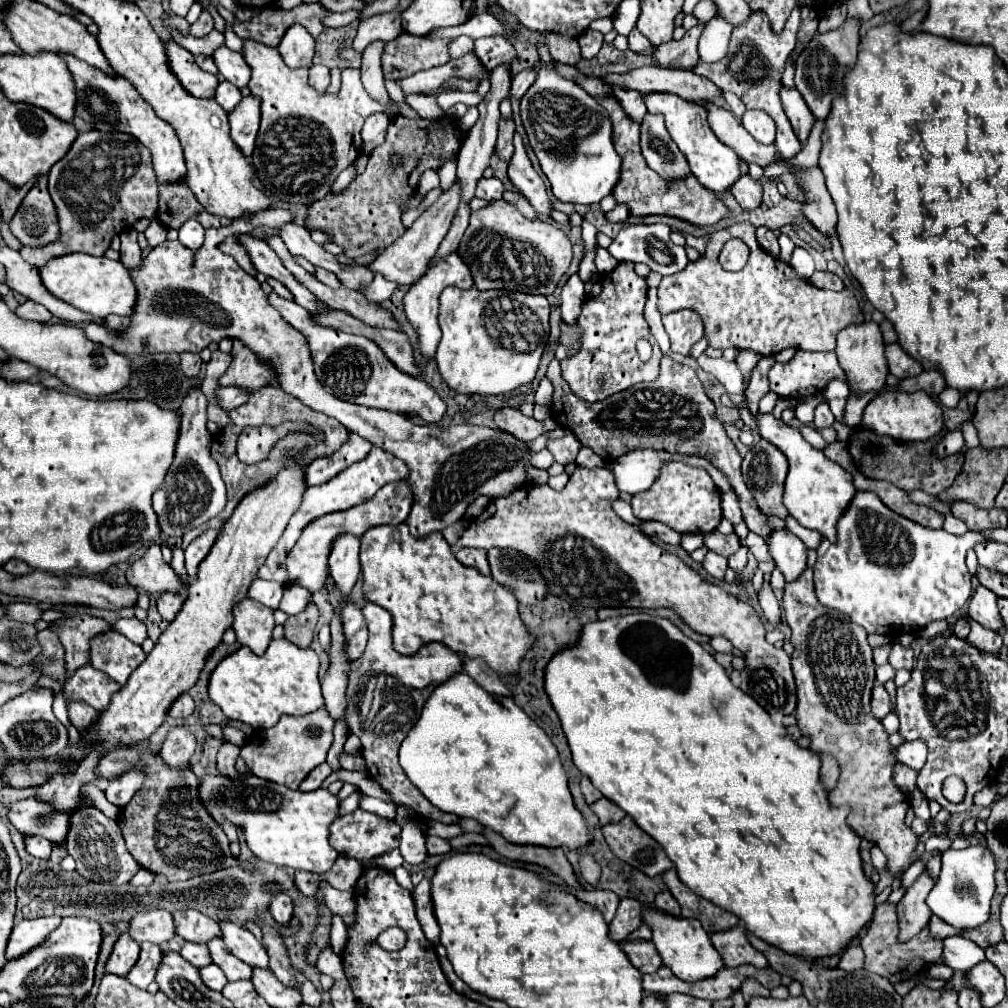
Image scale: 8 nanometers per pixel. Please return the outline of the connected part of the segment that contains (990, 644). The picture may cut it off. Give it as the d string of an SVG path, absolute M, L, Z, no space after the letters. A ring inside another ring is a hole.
M971 621L971 633L967 635L967 641L969 641L971 645L975 645L977 649L987 651L987 653L999 653L1001 647L1003 647L1001 635L999 635L997 631L985 629L985 627L981 627L981 625L975 623L975 621Z

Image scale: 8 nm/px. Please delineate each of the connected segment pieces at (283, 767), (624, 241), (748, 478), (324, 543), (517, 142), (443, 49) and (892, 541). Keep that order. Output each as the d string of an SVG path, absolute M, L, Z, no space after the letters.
M325 709L305 717L281 717L273 729L251 733L245 747L241 749L241 757L259 779L297 789L309 771L327 759L327 751L333 743L333 725L335 723L329 713L325 713Z
M663 223L659 225L623 225L617 239L607 247L607 251L617 261L631 261L631 263L645 263L651 267L651 271L657 271L661 275L673 275L687 267L687 255L685 247L677 247L669 241L671 229Z
M761 439L751 451L745 455L741 473L745 477L745 485L761 505L765 515L775 515L785 519L789 513L783 505L783 485L787 477L787 461L775 445Z
M391 481L385 487L381 487L377 491L377 495L361 505L355 505L353 509L347 509L345 513L329 513L329 517L319 517L317 521L313 521L313 525L307 525L307 529L303 529L299 541L295 543L293 551L287 557L287 571L289 571L289 581L303 585L305 589L319 591L327 579L329 579L329 553L333 547L333 541L339 535L351 533L355 537L363 537L363 533L371 527L379 527L379 525L399 525L405 523L409 511L413 505L413 491L411 485L407 481Z
M515 133L513 145L515 145L515 153L513 153L513 159L509 161L507 177L529 199L529 203L533 205L533 209L537 211L537 215L547 217L553 207L551 207L551 201L547 197L545 183L539 177L539 173L533 169L519 133Z
M401 33L397 39L385 43L383 51L385 79L405 79L421 69L431 69L449 61L449 41L431 37L409 37Z
M857 493L855 499L851 501L849 509L845 511L845 515L841 517L839 525L837 525L837 543L829 543L829 541L821 541L819 549L817 549L817 563L815 563L815 593L817 593L817 599L821 601L821 605L825 607L831 607L831 609L837 609L837 611L843 611L845 615L849 615L849 619L861 627L867 629L867 633L887 633L887 635L903 635L903 633L915 633L919 629L923 629L927 623L935 621L935 619L949 619L949 617L955 617L963 605L969 601L971 597L971 575L969 575L969 569L965 565L965 553L967 549L975 547L977 543L986 541L983 533L965 533L965 537L953 537L951 533L943 531L943 529L927 529L927 527L921 527L905 517L897 517L897 513L893 513L891 509L887 509L885 505L881 505L881 501L877 501L877 497L873 497L871 493Z

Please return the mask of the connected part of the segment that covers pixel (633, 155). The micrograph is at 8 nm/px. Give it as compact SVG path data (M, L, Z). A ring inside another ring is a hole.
M613 95L597 97L597 101L607 109L609 117L611 117L613 145L615 145L615 151L621 155L621 177L613 189L617 205L627 205L629 213L633 217L669 215L669 217L683 219L697 227L715 225L717 221L721 221L725 217L725 213L727 213L725 203L715 193L709 193L705 187L701 187L693 175L687 175L685 179L679 179L679 181L665 181L665 179L661 179L659 173L649 169L641 155L641 147L639 147L639 123L635 123L623 111L623 107L619 105L619 101ZM679 187L681 187L681 193L679 193Z

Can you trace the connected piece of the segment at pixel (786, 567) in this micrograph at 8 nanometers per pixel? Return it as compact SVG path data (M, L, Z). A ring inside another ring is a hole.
M773 531L773 537L769 537L769 553L787 583L797 581L807 567L807 549L791 531Z

